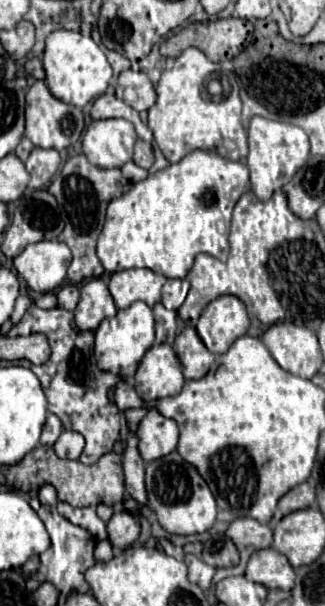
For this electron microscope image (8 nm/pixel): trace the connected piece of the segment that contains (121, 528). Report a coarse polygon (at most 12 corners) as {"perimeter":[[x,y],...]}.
{"perimeter":[[118,508],[106,526],[112,548],[128,548],[140,522]]}

